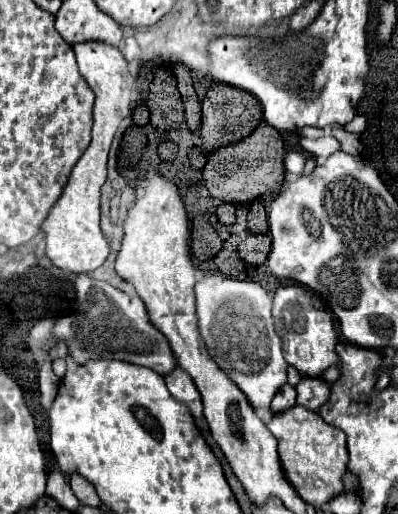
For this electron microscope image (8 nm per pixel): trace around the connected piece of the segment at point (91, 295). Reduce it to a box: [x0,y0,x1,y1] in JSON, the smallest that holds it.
[52,274,176,376]

